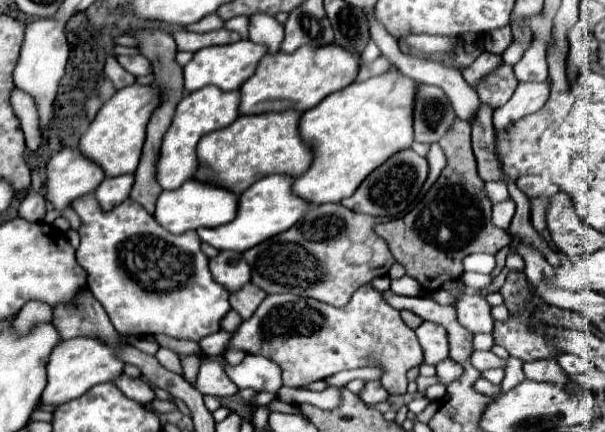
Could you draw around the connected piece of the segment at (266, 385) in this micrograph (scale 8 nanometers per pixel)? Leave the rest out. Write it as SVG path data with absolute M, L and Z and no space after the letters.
M247 354L241 364L231 366L223 356L213 356L213 360L221 362L227 376L237 384L237 388L253 388L257 392L277 392L283 382L281 382L281 368L259 354Z

